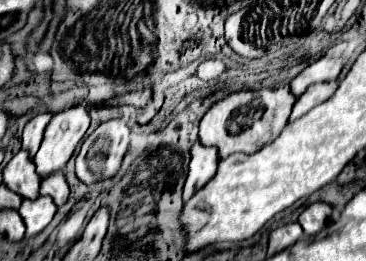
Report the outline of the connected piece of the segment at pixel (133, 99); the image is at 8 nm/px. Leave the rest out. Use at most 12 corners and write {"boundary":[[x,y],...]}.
{"boundary":[[150,88],[128,92],[108,100],[104,106],[144,108],[152,98]]}

